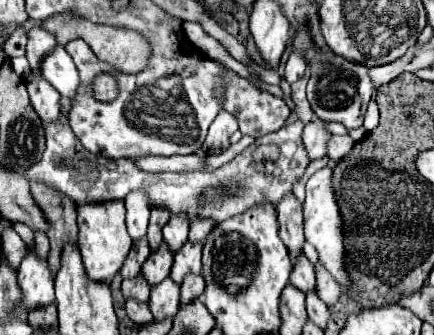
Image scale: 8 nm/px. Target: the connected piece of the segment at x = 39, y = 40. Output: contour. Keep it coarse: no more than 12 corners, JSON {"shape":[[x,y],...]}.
{"shape":[[41,26],[27,32],[27,60],[41,76],[43,56],[57,44]]}

